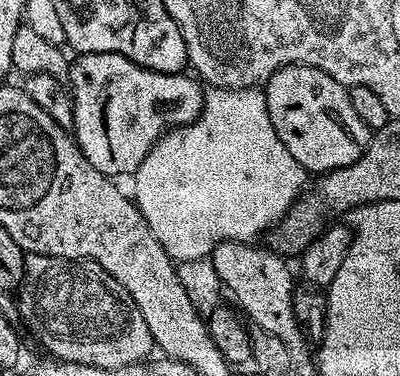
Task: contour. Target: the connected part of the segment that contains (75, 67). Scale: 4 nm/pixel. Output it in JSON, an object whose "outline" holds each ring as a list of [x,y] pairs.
{"outline":[[[85,52],[75,59],[67,79],[72,93],[71,131],[90,166],[105,176],[135,173],[166,130],[196,123],[204,109],[205,89],[191,75],[155,72],[109,52]]]}

